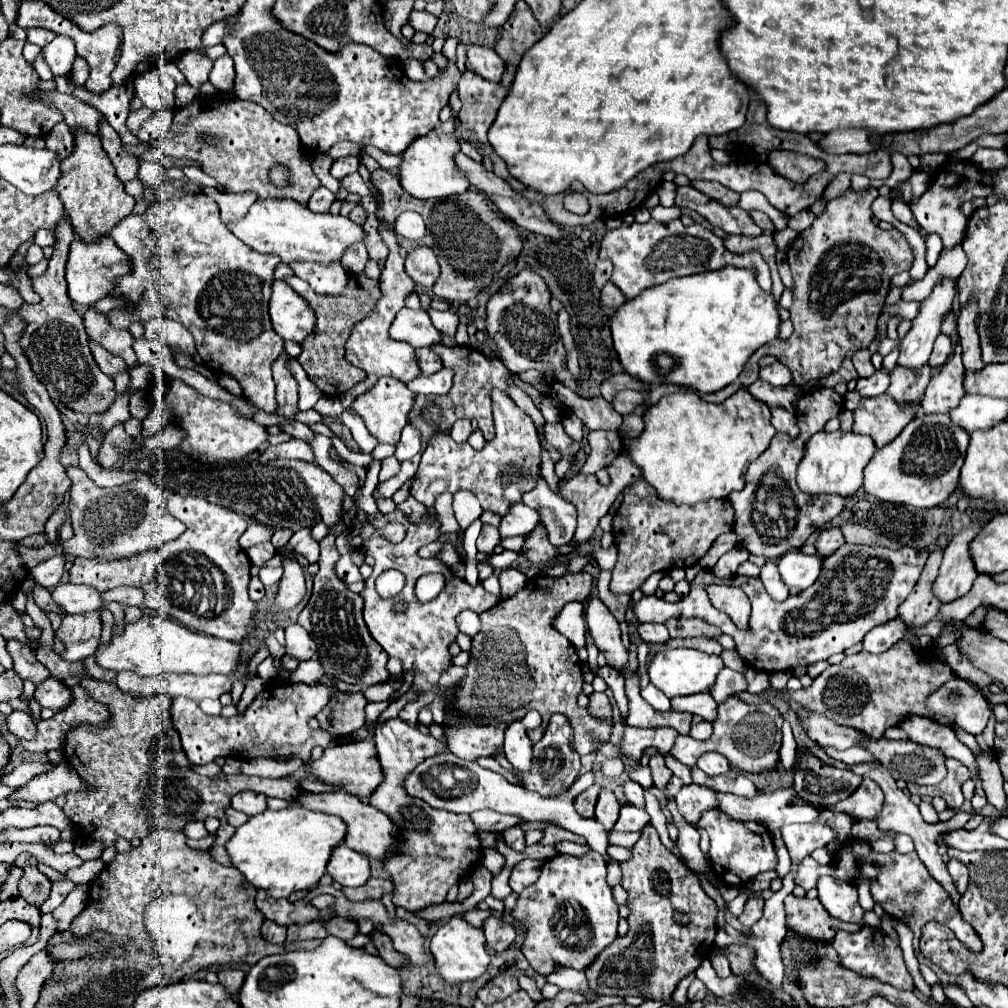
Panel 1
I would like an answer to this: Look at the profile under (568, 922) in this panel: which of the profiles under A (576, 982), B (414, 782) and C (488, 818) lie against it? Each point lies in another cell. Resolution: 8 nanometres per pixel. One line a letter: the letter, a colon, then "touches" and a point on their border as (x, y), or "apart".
A: touches (565, 965)
B: touches (598, 852)
C: apart

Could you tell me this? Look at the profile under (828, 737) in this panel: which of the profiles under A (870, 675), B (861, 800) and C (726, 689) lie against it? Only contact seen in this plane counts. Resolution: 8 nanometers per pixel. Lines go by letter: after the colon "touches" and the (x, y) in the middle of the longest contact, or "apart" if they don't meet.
A: touches (835, 723)
B: apart
C: apart

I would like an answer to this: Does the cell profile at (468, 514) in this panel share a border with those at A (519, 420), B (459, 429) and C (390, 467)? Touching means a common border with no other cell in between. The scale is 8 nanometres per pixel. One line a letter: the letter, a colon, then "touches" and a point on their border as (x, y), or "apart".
A: touches (474, 495)
B: apart
C: apart

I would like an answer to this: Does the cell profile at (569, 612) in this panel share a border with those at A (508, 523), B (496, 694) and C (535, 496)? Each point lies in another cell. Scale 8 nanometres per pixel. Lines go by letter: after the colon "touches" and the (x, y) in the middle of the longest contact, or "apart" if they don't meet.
A: apart
B: touches (558, 630)
C: apart

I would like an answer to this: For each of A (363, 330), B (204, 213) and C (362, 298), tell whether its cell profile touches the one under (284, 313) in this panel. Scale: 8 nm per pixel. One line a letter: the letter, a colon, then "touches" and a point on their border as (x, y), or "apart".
A: apart
B: touches (269, 314)
C: touches (308, 305)

